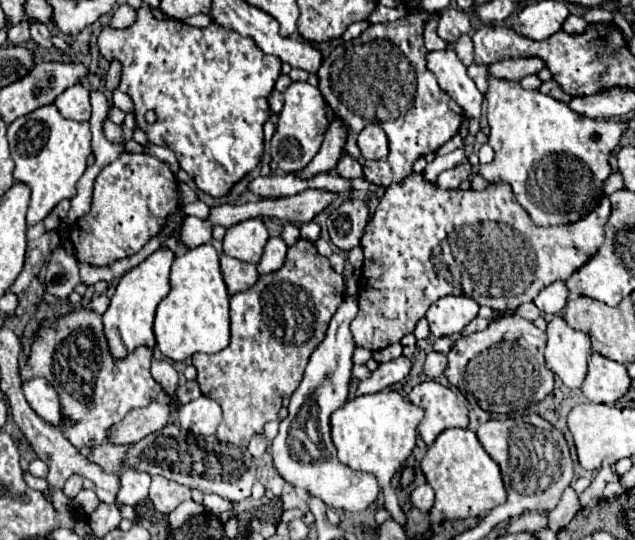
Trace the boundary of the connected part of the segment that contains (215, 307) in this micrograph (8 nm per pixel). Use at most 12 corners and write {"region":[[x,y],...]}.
{"region":[[211,244],[175,258],[155,314],[175,362],[229,344],[229,292]]}

